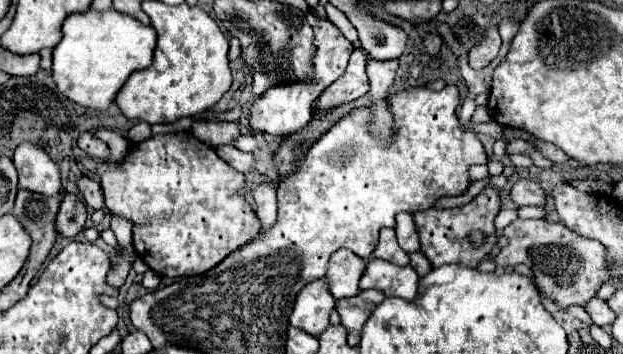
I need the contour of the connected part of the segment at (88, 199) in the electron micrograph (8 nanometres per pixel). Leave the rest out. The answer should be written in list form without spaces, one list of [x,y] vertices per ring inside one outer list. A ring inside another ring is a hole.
[[[82,176],[82,178],[78,178],[78,190],[84,196],[84,202],[90,204],[94,210],[102,208],[104,198],[102,198],[102,188],[100,188],[98,182],[94,182],[88,176]]]

